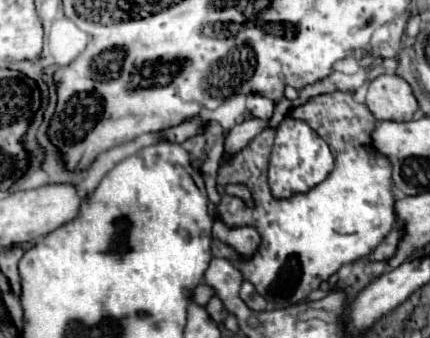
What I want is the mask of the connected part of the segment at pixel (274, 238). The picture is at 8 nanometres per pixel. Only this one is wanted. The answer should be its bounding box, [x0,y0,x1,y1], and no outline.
[212,92,396,308]

